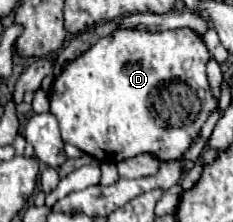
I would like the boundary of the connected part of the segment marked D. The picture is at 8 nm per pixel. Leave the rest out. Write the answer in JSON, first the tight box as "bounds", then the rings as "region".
{"bounds":[50,28,216,164],"region":[[[190,28],[168,32],[116,30],[110,36],[100,38],[74,62],[68,62],[68,66],[52,84],[50,112],[60,122],[62,138],[82,152],[98,158],[100,162],[116,164],[120,160],[136,156],[138,152],[150,152],[158,160],[174,160],[178,156],[184,156],[184,152],[200,132],[200,126],[216,108],[206,80],[208,60],[210,52],[206,44]]]}

